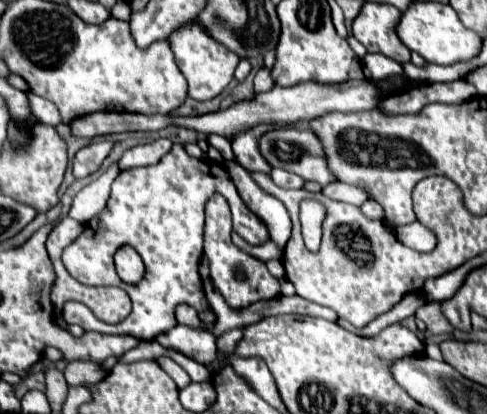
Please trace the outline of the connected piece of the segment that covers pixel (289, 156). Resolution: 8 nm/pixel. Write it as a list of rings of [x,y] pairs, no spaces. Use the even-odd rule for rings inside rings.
[[[275,129],[275,131],[267,131],[259,139],[259,151],[261,151],[261,155],[265,157],[265,161],[271,167],[279,167],[279,169],[285,169],[289,173],[295,173],[295,175],[303,177],[305,181],[315,181],[319,185],[327,185],[327,183],[335,181],[333,175],[327,169],[321,143],[313,135],[313,131],[309,131],[309,129],[301,129],[301,131],[299,129]]]

